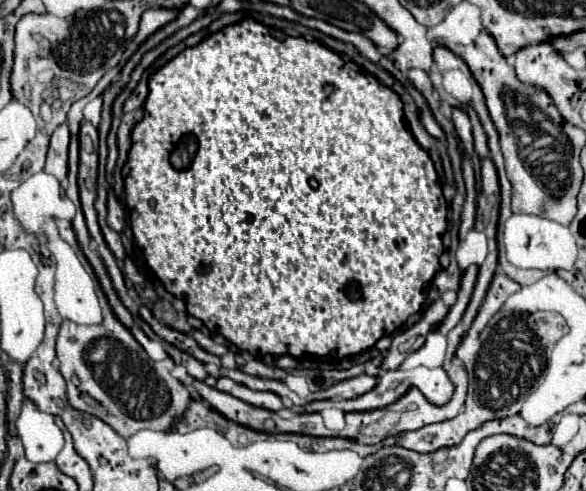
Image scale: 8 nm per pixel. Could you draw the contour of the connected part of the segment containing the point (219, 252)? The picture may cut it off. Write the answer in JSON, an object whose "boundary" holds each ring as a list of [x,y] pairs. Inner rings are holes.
{"boundary":[[[243,18],[201,40],[197,46],[185,48],[149,76],[145,116],[133,126],[123,180],[133,238],[149,268],[173,296],[185,302],[191,316],[199,318],[209,330],[219,330],[237,348],[261,352],[261,356],[289,354],[299,358],[301,354],[313,354],[321,360],[331,360],[359,354],[375,346],[381,336],[393,334],[409,316],[421,310],[433,276],[441,270],[439,256],[443,254],[441,238],[447,230],[447,202],[429,154],[407,128],[401,98],[373,74],[331,48],[301,36],[287,36],[253,18]],[[171,156],[173,160],[181,160],[179,168],[171,164]]]}

